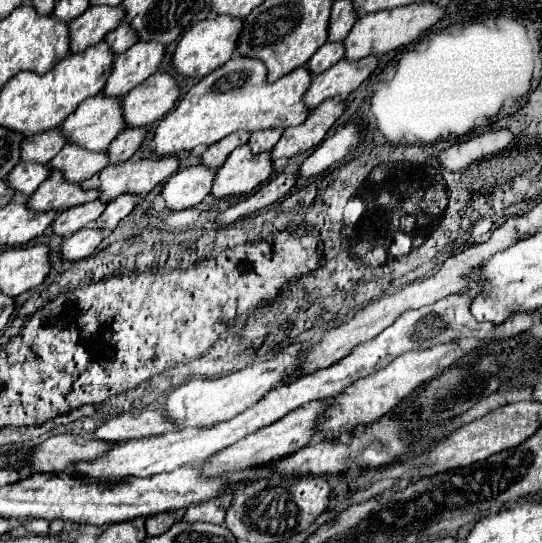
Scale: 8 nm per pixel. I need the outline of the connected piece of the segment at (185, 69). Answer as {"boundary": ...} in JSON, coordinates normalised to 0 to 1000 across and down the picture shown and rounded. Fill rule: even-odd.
{"boundary":[[[391,29],[391,33],[354,44],[336,63],[328,88],[321,96],[317,118],[321,118],[325,136],[347,140],[347,144],[376,144],[380,136],[387,136],[399,125],[406,125],[410,118],[417,118],[428,107],[428,99],[435,96],[446,48],[450,48],[450,33],[428,33],[428,29]]]}

